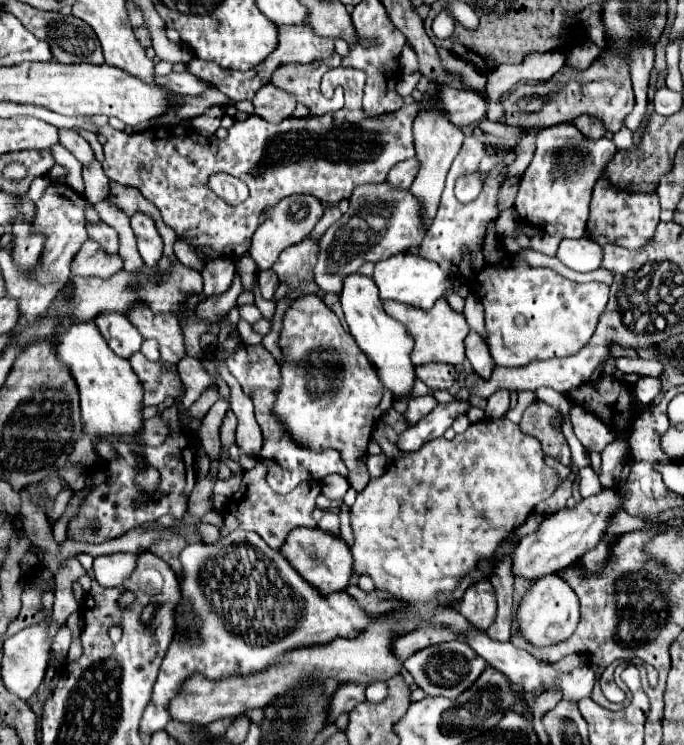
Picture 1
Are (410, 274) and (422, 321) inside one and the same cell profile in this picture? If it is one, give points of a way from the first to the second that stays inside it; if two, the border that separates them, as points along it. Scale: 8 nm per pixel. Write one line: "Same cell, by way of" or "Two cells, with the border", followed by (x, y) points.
Two cells, with the border (382, 301), (396, 300), (397, 302), (427, 311), (438, 303), (440, 299), (446, 297)

